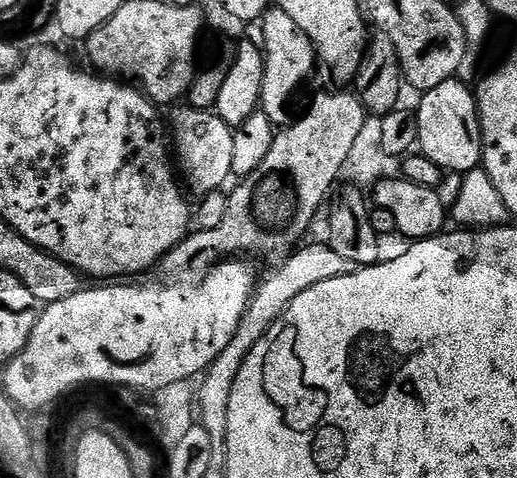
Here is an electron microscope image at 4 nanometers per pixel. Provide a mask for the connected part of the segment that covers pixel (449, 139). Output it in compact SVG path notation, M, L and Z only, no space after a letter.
M455 77L425 92L416 106L420 133L418 147L443 172L473 171L482 161L482 119L478 116L475 92L461 79Z

